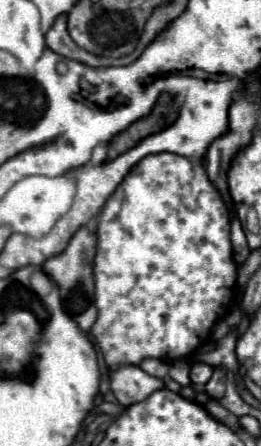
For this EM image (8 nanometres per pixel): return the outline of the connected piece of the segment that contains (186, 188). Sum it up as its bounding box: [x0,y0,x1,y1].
[90,153,236,371]

